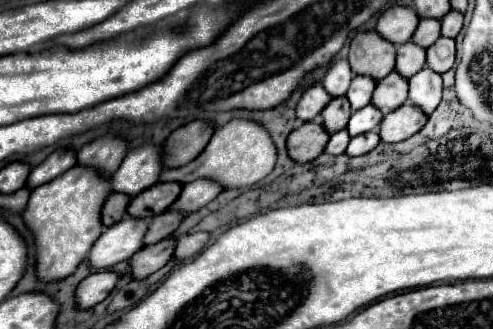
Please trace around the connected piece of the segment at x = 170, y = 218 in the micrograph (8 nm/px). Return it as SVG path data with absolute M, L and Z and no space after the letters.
M169 208L167 212L153 216L149 220L149 228L147 228L147 234L143 238L143 244L153 246L153 244L161 242L163 238L171 236L171 232L181 224L181 220L183 220L183 214L175 212L175 208Z

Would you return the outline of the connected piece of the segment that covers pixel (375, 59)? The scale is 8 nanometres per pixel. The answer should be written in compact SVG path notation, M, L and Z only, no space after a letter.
M359 32L349 46L349 64L353 74L379 82L395 70L395 46L377 32Z

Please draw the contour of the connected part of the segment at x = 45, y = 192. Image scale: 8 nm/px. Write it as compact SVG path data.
M73 166L59 178L31 192L23 220L35 238L35 276L41 282L55 282L71 276L79 262L87 258L91 244L101 236L101 206L109 194L109 180L85 166Z

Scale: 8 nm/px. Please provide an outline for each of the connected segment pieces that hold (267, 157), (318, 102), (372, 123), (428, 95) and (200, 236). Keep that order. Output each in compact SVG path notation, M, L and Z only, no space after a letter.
M237 118L227 122L223 128L215 130L205 150L191 164L177 170L163 170L159 182L179 182L185 186L193 180L207 178L217 182L223 190L247 188L261 182L273 170L275 162L277 162L277 150L269 132L255 122Z
M315 84L315 86L307 88L305 94L301 96L299 104L297 104L297 118L301 122L319 120L317 116L329 104L329 100L331 100L331 96L327 96L327 92L325 92L325 88L321 84Z
M367 104L365 108L361 108L359 112L355 112L347 124L347 132L349 136L359 136L359 134L365 134L365 132L371 132L379 126L383 114L373 108L371 104Z
M423 68L409 80L409 102L429 116L441 102L441 90L441 76L429 68Z
M195 232L195 234L183 234L183 236L179 236L177 244L175 244L173 258L177 258L177 260L193 258L195 254L199 254L203 250L203 246L207 244L207 240L209 240L207 232Z

